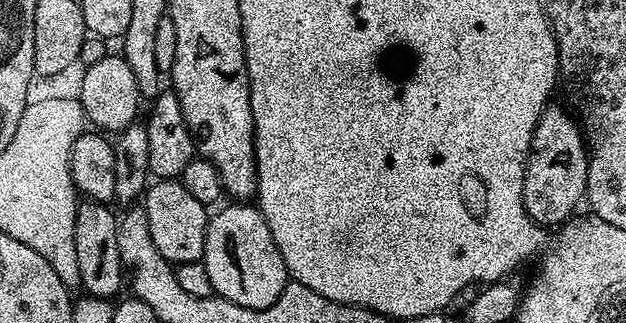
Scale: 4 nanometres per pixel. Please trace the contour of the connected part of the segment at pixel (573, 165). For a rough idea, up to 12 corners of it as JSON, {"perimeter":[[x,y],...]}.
{"perimeter":[[546,107],[529,141],[523,203],[557,227],[582,204],[587,142]]}

